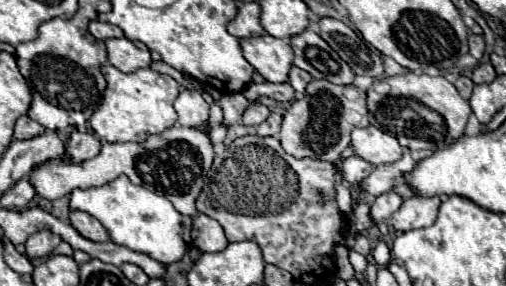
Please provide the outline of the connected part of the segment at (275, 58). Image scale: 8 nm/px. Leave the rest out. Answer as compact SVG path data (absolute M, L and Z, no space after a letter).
M269 34L251 36L241 40L243 58L267 80L287 82L287 72L293 66L293 50L289 42Z

